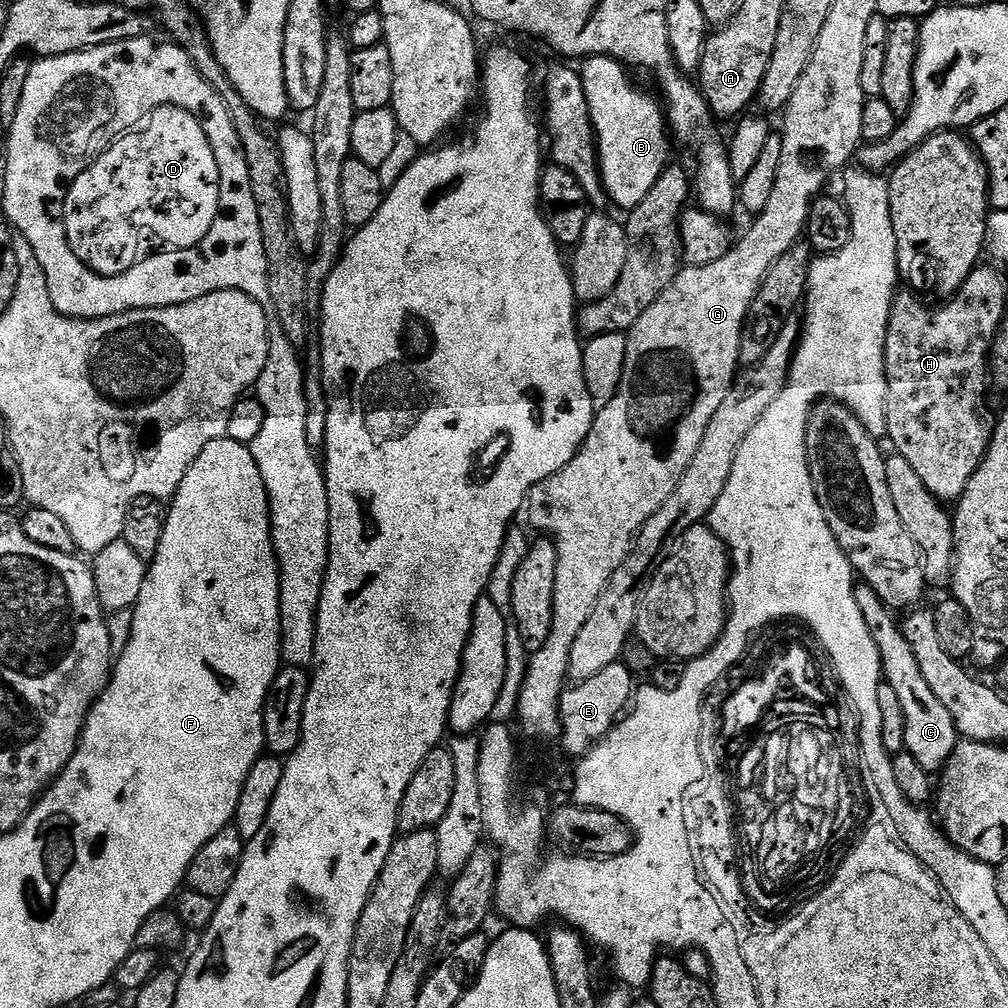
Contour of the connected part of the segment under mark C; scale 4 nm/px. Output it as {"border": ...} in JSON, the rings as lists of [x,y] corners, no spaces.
{"border":[[[863,582],[856,584],[856,601],[858,610],[862,610],[862,618],[866,618],[866,630],[870,630],[870,638],[874,638],[880,651],[880,661],[884,664],[883,679],[894,686],[898,699],[902,702],[902,711],[906,714],[904,747],[907,752],[914,754],[918,766],[933,774],[939,773],[958,743],[954,718],[950,718],[946,706],[938,702],[934,690],[930,690],[926,683],[922,669],[918,666],[918,658],[914,658],[914,650],[910,650],[910,642],[906,642],[903,627],[892,617],[895,616],[893,609],[887,608],[876,591]]]}

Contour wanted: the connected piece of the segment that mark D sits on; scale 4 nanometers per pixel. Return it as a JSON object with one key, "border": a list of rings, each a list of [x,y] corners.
{"border":[[[178,106],[155,108],[140,121],[135,130],[120,137],[111,148],[104,149],[85,172],[68,187],[64,203],[64,225],[70,250],[85,266],[103,276],[117,276],[132,263],[137,231],[148,226],[186,247],[198,248],[214,218],[220,213],[220,175],[214,150],[204,133],[201,117]]]}

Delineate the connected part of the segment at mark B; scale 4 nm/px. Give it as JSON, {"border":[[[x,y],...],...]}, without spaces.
{"border":[[[588,56],[583,64],[579,73],[590,106],[592,128],[596,131],[600,176],[609,201],[623,210],[631,210],[654,190],[654,182],[658,182],[669,163],[666,113],[659,99],[651,100],[642,89],[632,85],[629,69],[620,61],[610,56]]]}

